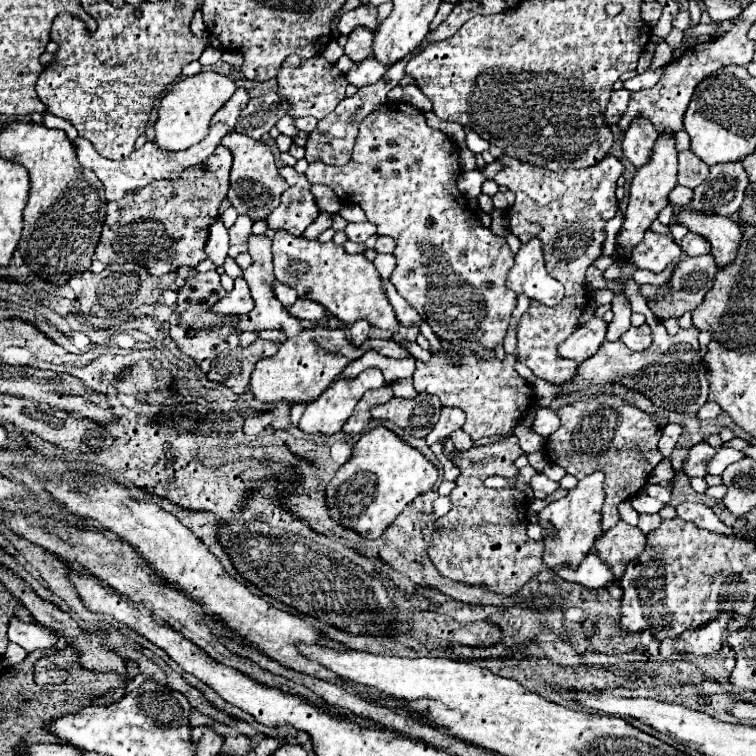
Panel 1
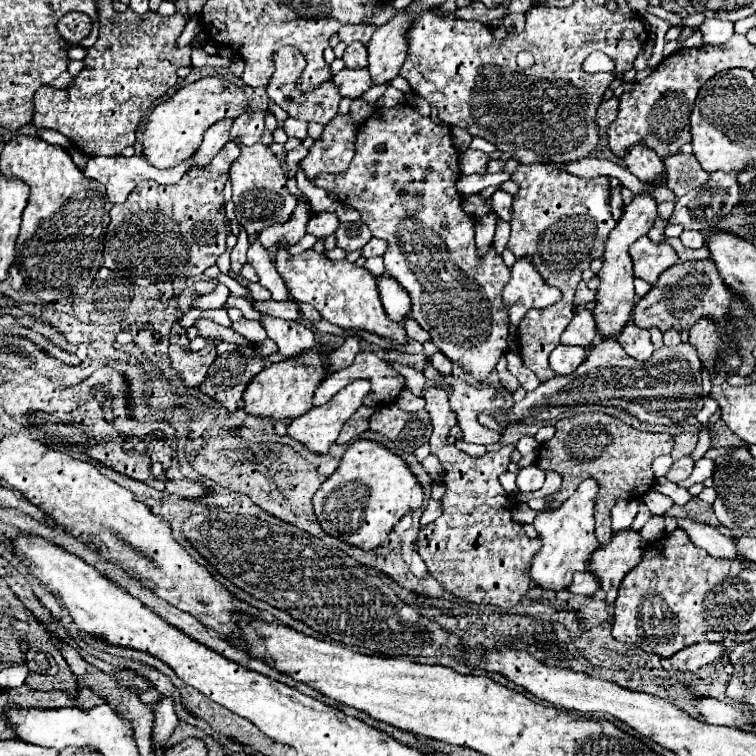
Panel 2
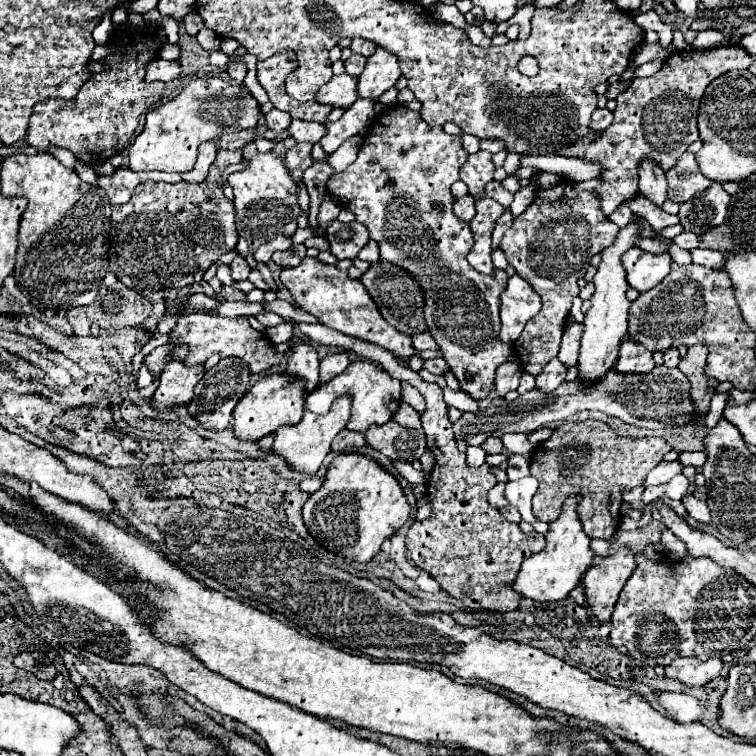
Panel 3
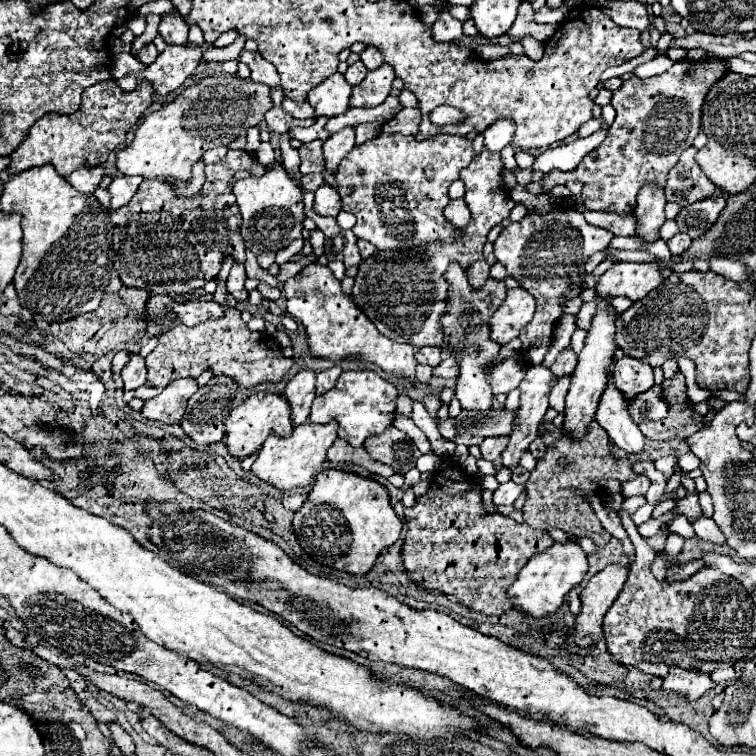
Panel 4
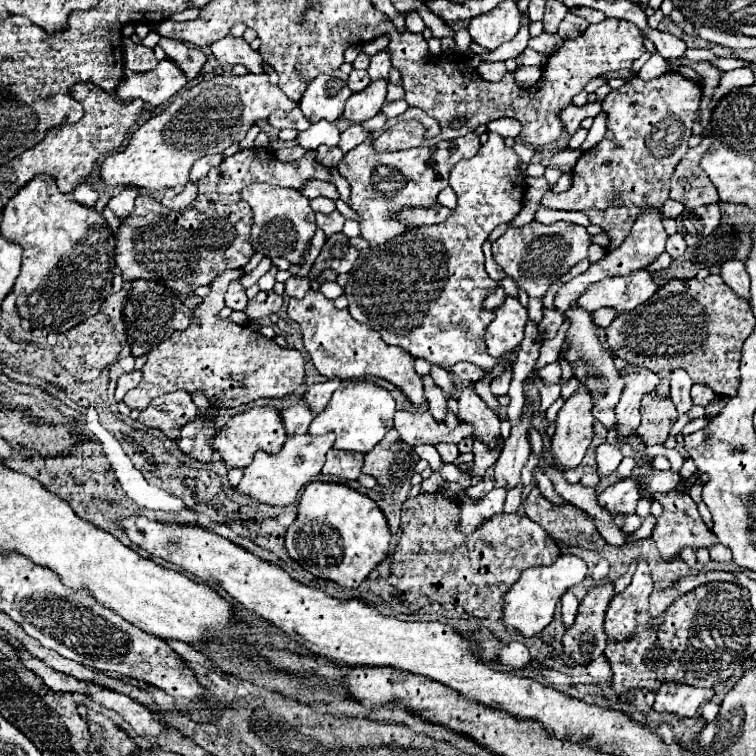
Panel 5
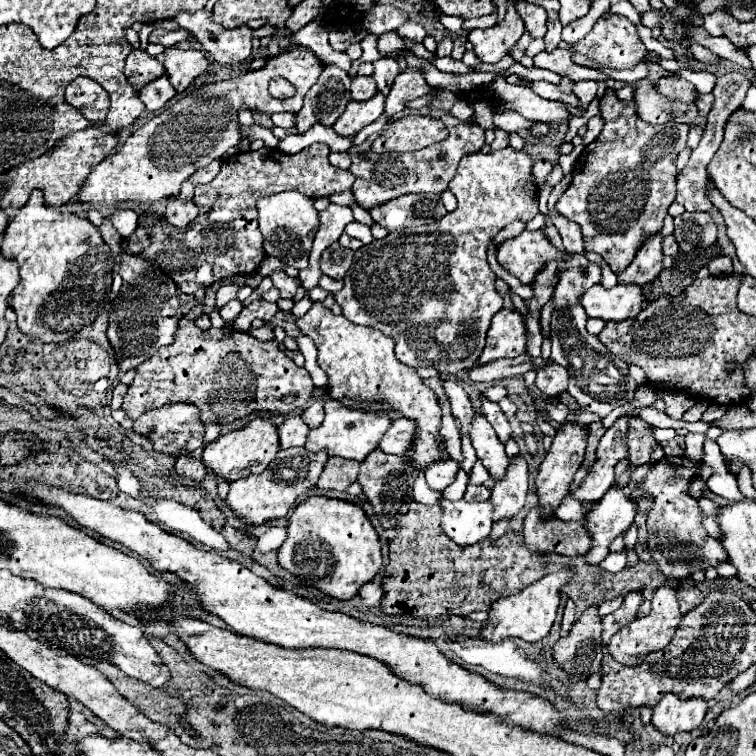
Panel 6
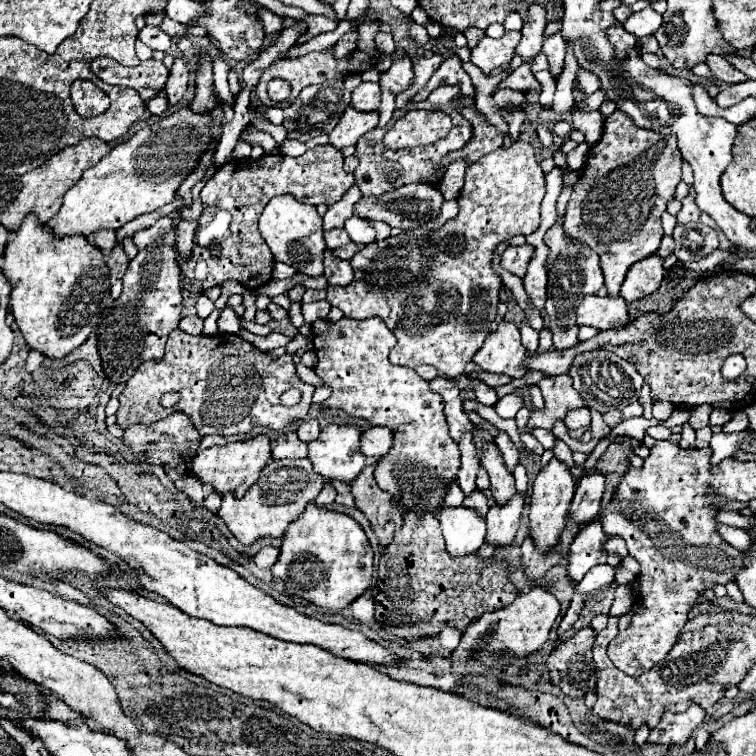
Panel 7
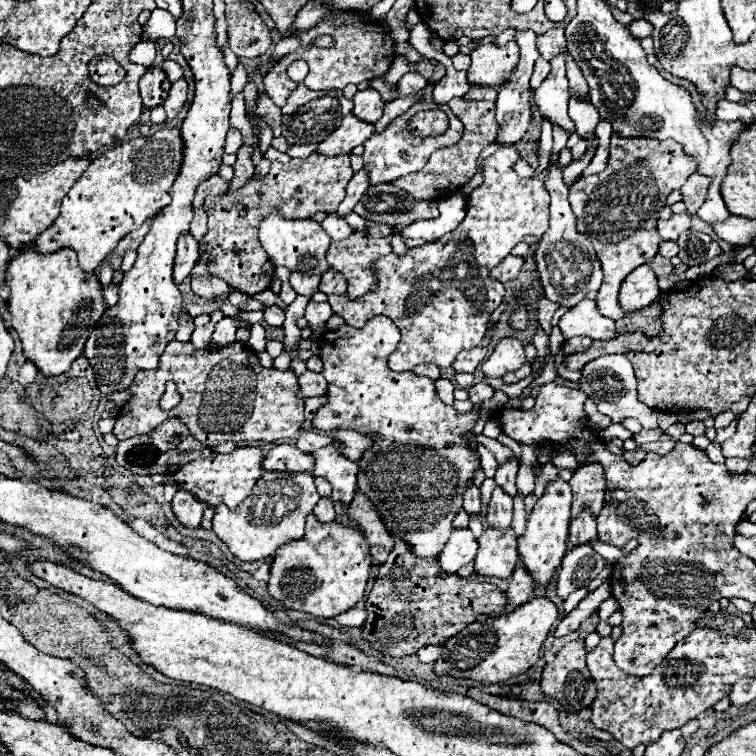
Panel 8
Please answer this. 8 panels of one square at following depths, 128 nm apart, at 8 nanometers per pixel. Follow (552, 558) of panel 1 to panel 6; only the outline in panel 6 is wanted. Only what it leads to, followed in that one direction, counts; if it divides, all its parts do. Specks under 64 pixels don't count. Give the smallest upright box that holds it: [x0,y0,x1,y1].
[482,568,576,642]

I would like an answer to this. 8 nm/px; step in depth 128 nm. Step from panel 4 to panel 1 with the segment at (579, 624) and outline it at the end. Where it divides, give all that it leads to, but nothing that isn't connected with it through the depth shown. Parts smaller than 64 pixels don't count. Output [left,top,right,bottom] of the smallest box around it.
[594,520,646,578]

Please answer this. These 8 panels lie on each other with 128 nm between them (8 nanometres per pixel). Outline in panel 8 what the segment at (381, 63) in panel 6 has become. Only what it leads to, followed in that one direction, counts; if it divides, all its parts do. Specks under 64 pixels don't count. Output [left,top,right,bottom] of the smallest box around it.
[398,72,428,96]

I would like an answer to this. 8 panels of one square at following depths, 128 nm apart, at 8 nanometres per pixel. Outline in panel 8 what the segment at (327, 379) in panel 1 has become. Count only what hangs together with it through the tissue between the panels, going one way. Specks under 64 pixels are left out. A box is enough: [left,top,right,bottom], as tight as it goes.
[172,446,264,508]

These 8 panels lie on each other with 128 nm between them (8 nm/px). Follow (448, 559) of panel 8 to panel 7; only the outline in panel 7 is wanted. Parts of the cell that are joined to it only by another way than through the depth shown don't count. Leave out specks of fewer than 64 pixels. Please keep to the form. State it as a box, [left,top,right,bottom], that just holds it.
[436,504,486,556]

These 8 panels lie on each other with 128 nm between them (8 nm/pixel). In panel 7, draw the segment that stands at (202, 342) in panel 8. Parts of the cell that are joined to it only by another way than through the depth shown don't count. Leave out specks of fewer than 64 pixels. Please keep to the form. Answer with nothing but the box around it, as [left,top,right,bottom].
[202,308,220,336]

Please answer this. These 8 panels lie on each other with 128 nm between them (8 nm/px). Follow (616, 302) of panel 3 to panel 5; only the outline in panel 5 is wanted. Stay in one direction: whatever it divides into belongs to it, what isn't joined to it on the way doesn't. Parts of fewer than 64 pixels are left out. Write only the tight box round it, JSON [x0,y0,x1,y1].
[552,382,592,468]

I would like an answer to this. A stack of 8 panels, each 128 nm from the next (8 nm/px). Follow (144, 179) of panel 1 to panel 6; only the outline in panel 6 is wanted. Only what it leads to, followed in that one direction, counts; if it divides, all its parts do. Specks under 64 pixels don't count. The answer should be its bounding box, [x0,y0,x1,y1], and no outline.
[110,208,138,238]

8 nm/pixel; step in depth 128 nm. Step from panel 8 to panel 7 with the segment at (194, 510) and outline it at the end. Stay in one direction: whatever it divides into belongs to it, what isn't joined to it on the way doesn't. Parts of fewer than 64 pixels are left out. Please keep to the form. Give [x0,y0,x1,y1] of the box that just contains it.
[176,474,204,504]

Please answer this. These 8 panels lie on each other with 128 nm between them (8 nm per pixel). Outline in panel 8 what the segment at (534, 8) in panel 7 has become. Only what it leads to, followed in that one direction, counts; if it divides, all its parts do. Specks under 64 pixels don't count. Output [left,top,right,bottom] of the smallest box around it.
[496,30,540,146]

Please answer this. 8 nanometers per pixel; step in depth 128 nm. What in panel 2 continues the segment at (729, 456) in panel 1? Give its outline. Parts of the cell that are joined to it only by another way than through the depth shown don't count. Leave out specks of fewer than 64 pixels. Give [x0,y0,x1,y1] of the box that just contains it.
[680,456,716,488]

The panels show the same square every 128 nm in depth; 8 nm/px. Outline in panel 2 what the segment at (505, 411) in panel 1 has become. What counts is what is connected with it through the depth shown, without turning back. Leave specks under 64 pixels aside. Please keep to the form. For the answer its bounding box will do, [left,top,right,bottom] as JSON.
[422,374,506,446]

